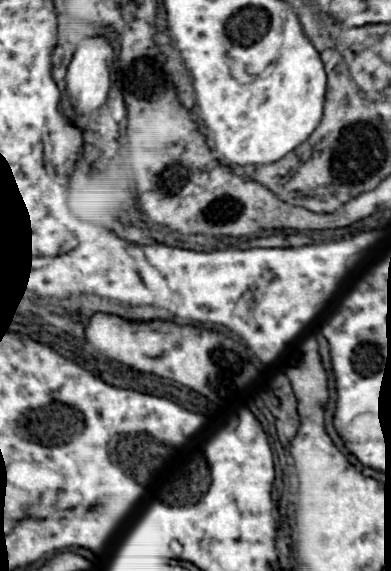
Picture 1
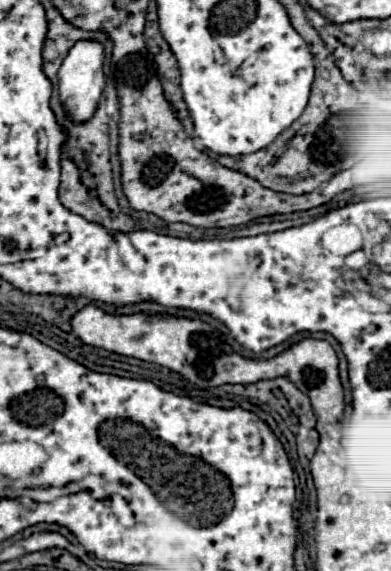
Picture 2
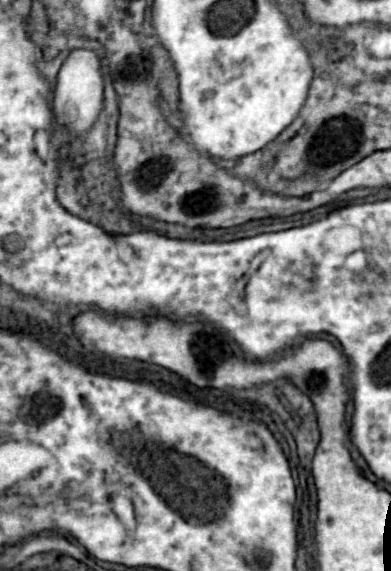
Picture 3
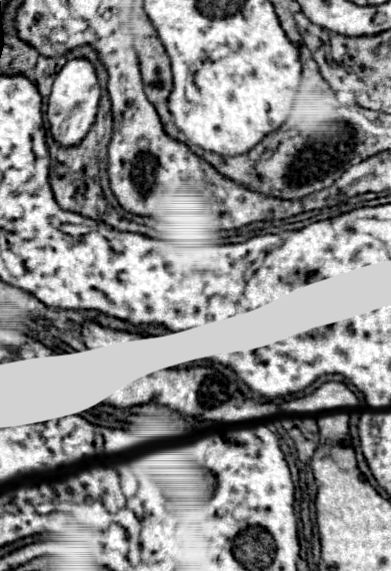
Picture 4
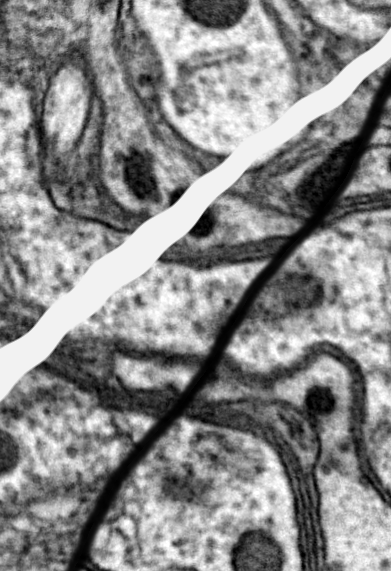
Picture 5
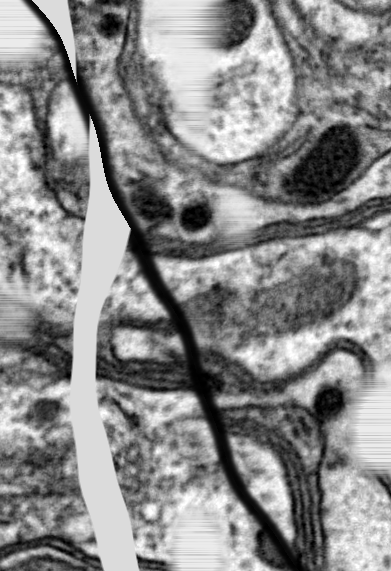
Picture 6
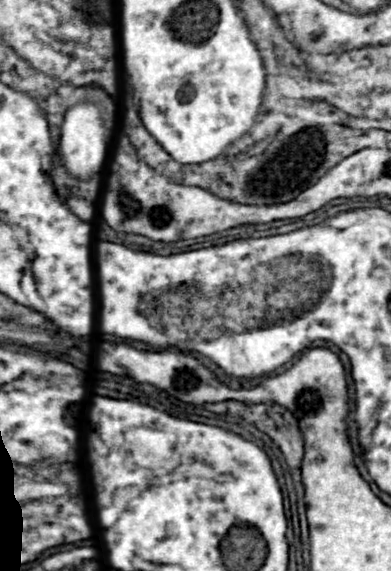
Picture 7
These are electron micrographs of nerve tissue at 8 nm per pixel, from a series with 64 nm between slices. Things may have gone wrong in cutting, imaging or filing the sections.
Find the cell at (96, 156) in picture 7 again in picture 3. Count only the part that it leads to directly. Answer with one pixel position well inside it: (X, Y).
(79, 101)

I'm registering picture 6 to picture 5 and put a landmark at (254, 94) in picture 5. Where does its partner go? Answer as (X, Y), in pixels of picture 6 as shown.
(264, 101)

